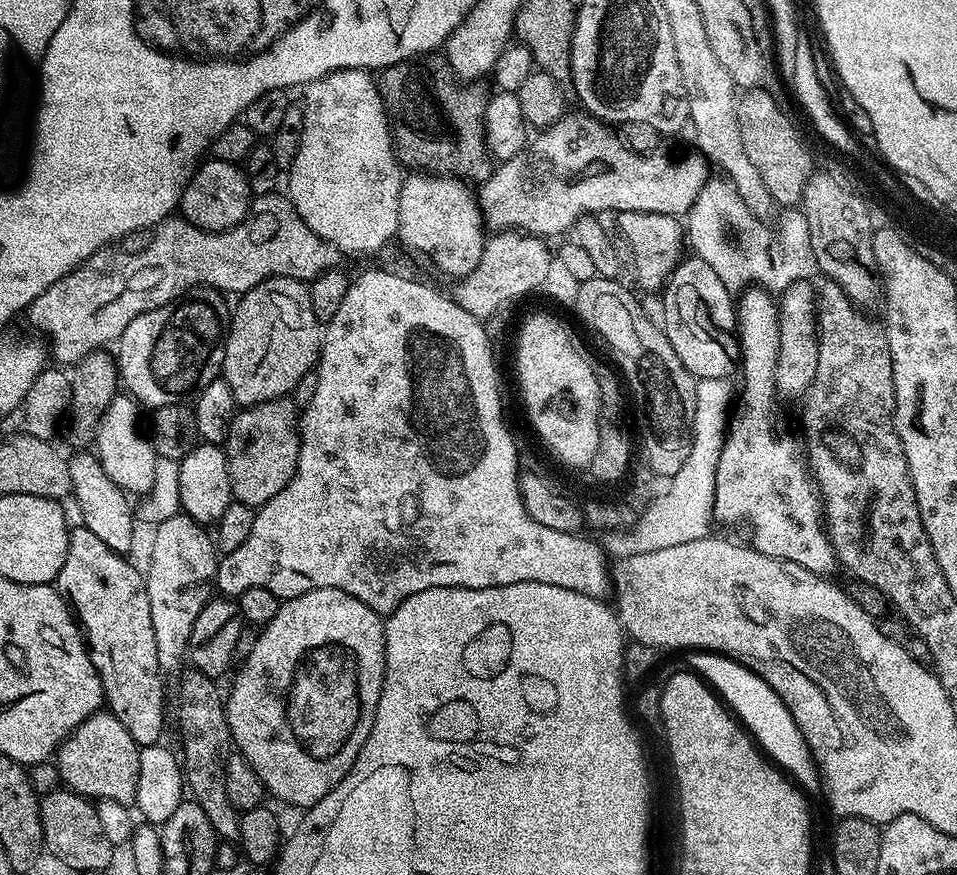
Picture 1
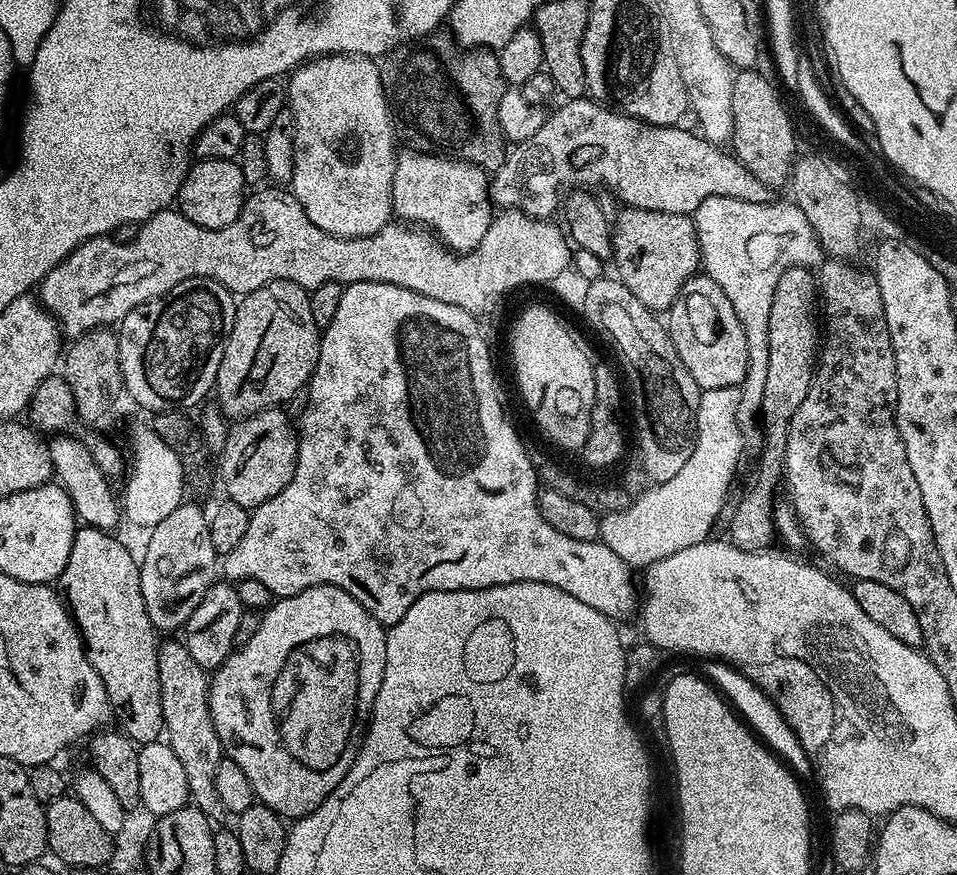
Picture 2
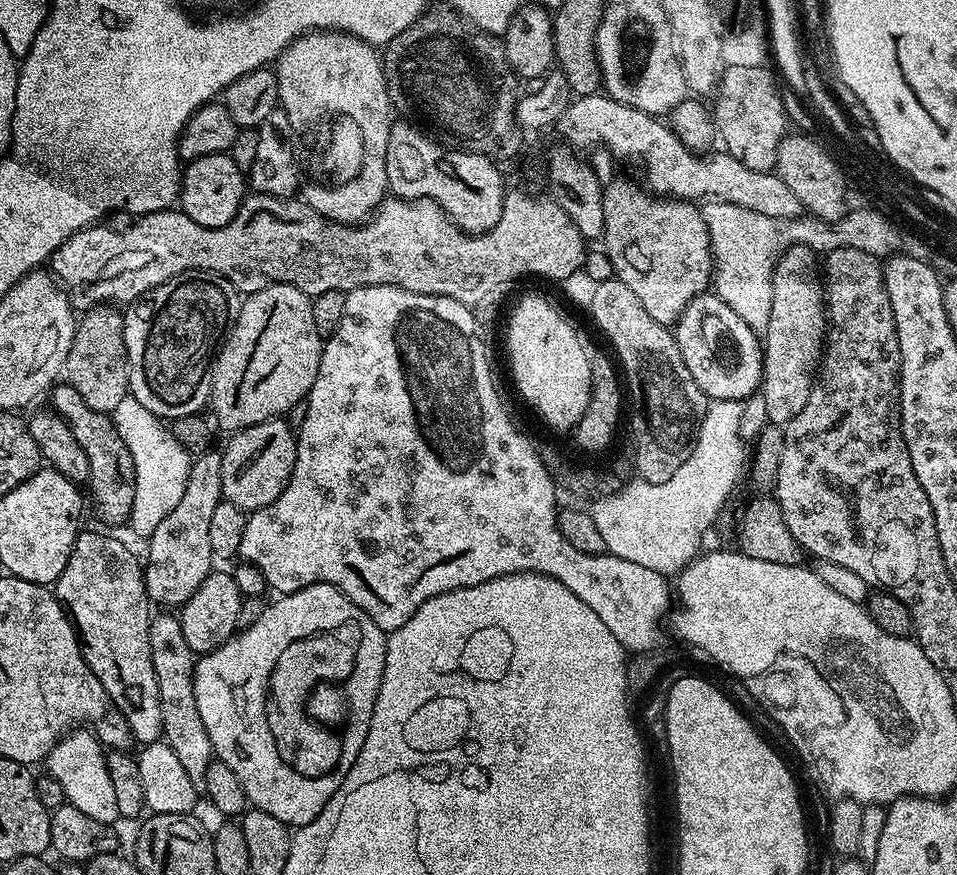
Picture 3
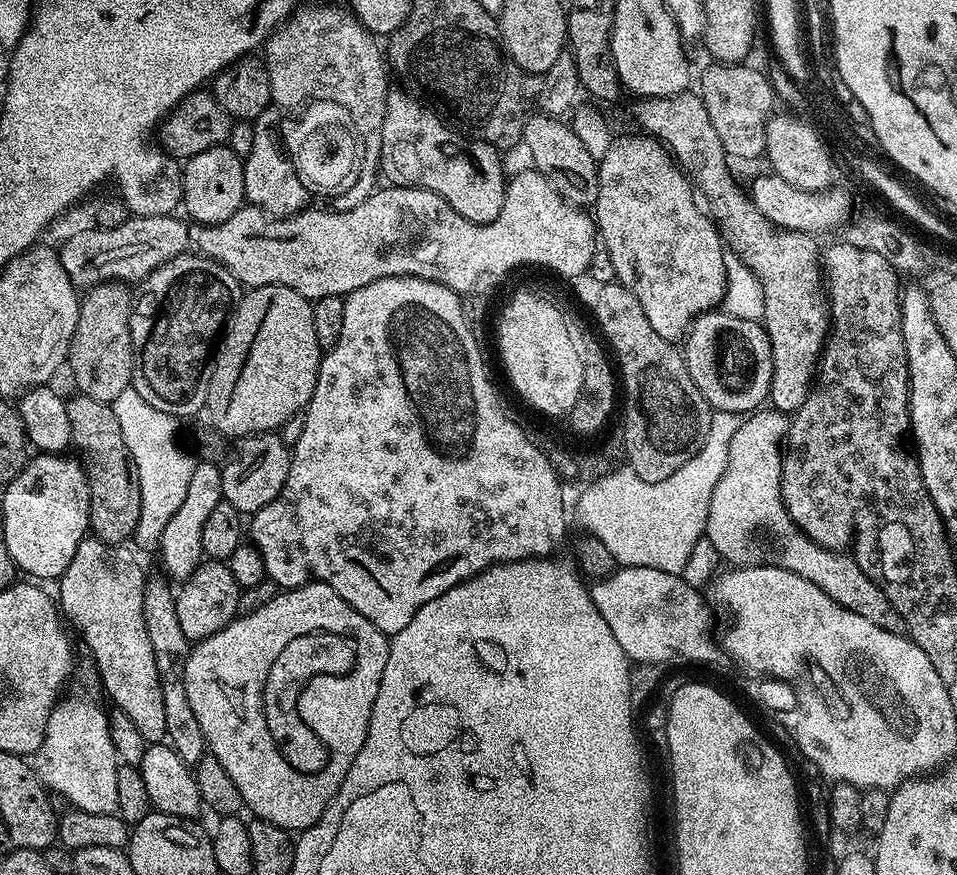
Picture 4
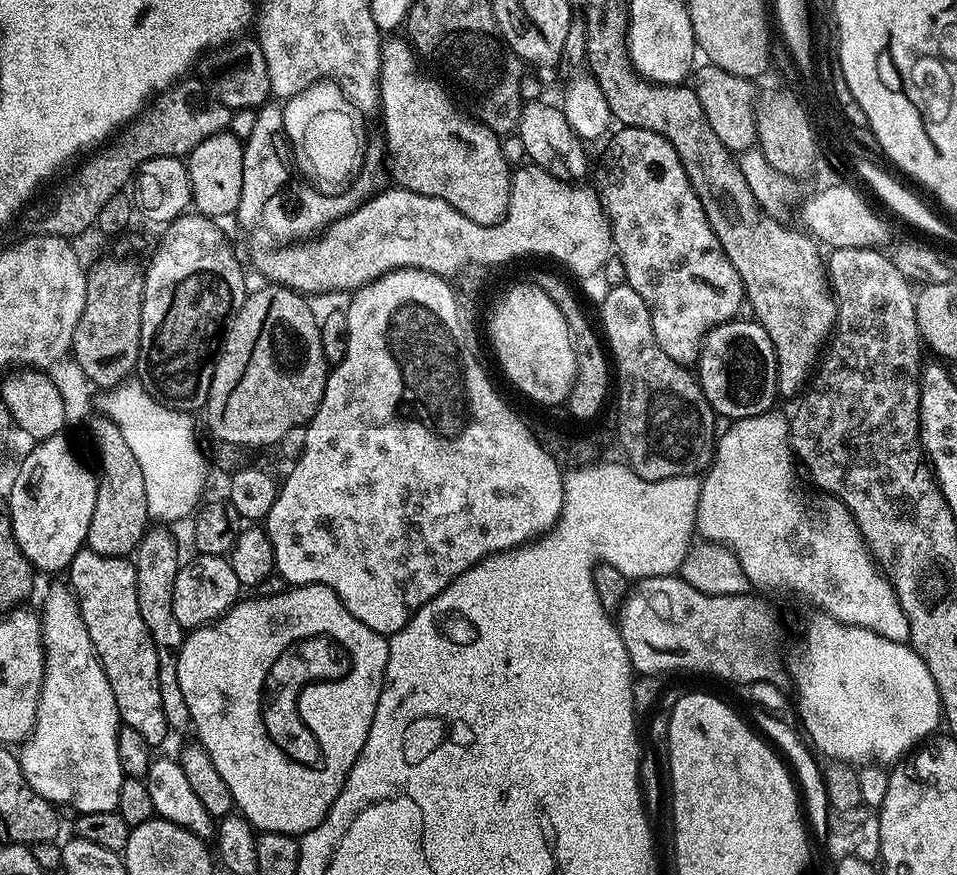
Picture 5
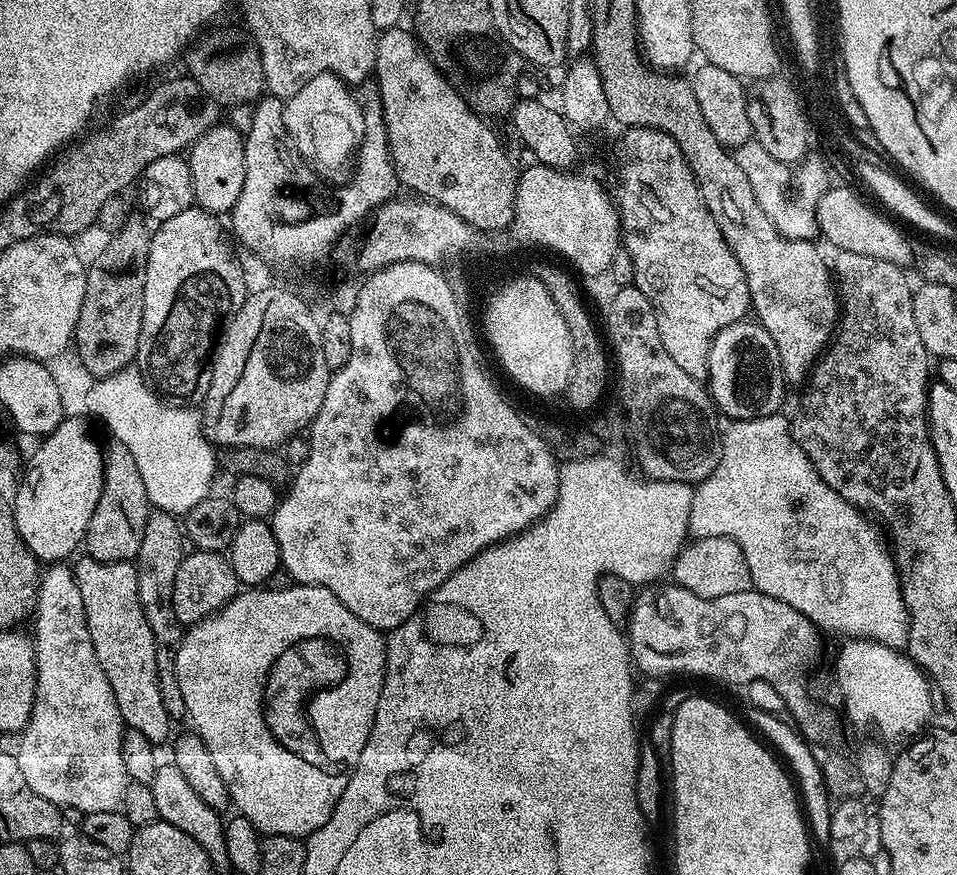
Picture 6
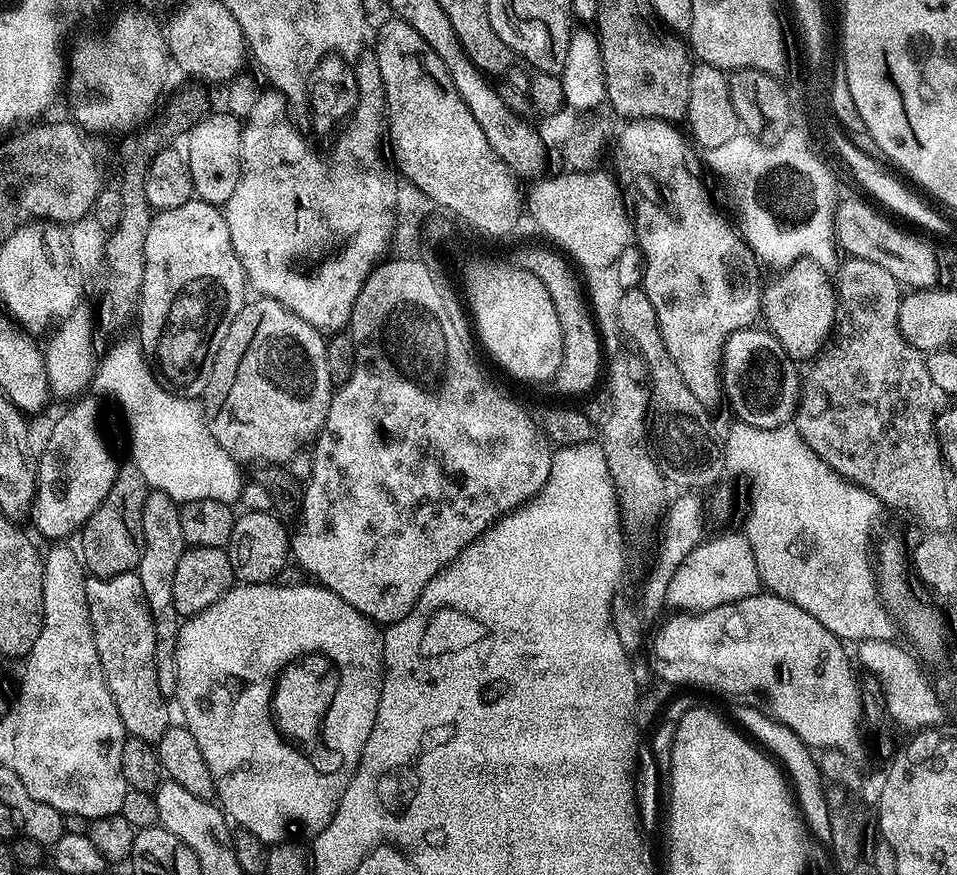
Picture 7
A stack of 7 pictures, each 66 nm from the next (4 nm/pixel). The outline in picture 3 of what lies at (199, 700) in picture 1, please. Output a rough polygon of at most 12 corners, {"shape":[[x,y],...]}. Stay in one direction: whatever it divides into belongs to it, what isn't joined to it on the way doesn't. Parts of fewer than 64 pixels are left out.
{"shape":[[179,615],[150,619],[162,740],[200,786],[214,753]]}

